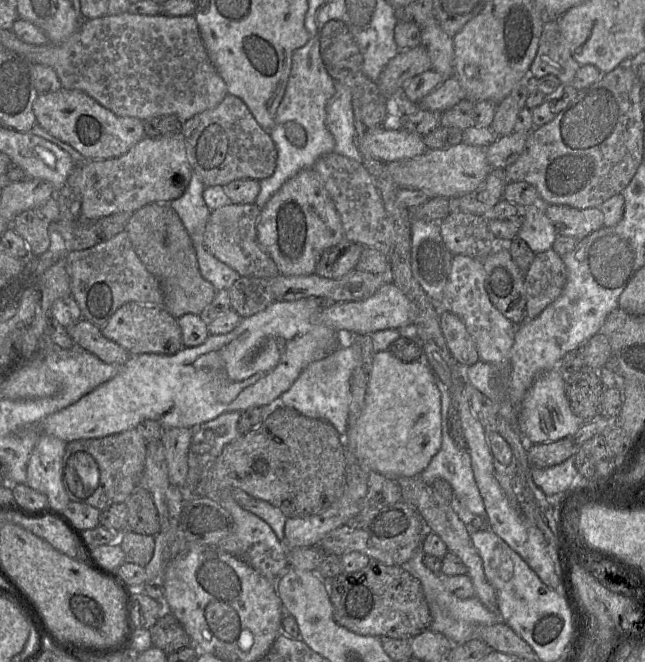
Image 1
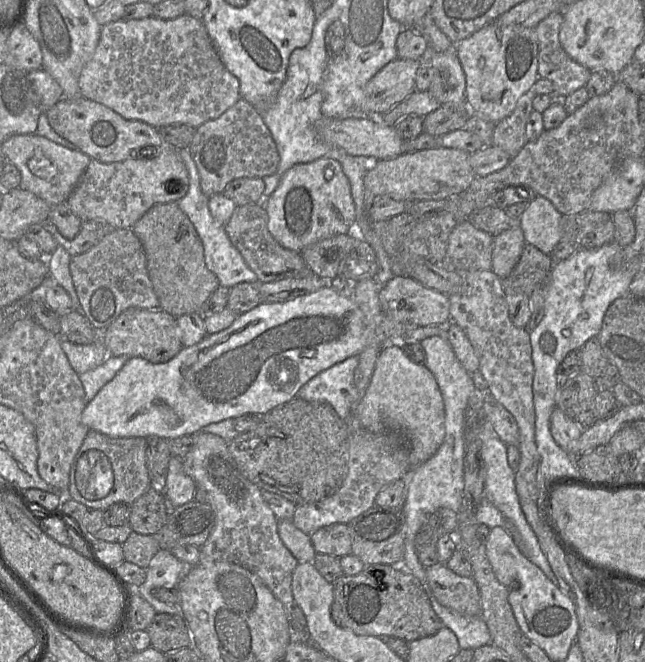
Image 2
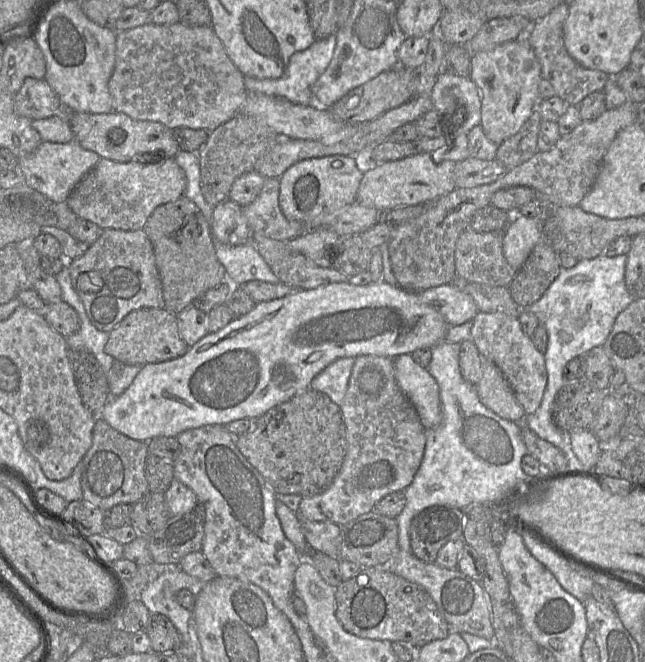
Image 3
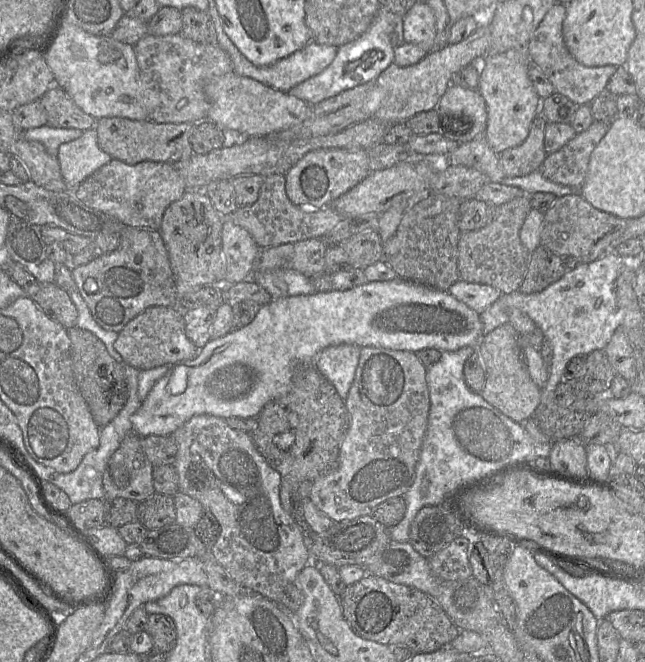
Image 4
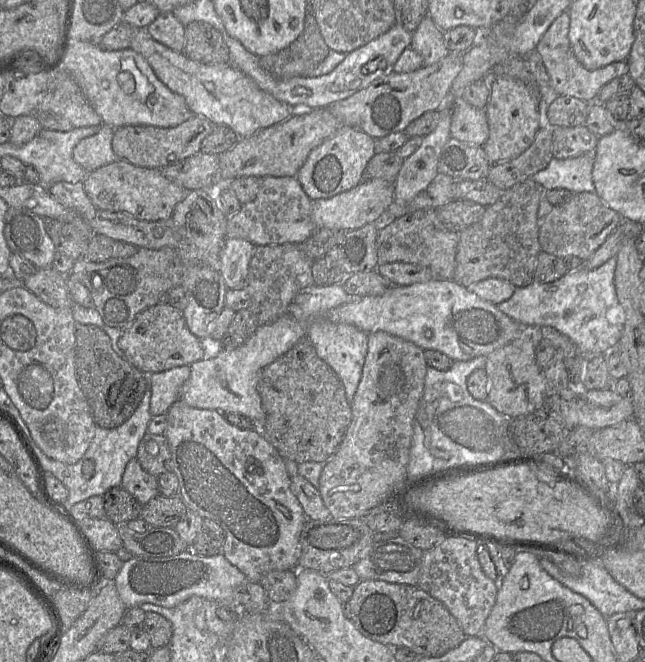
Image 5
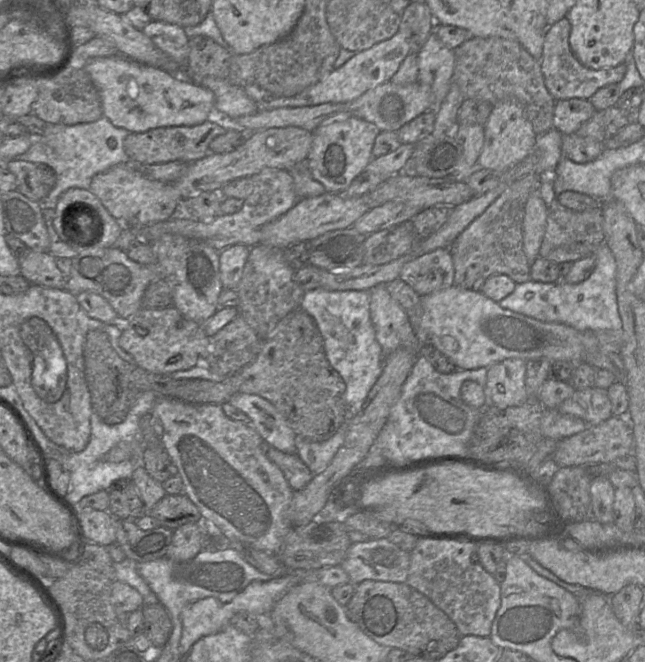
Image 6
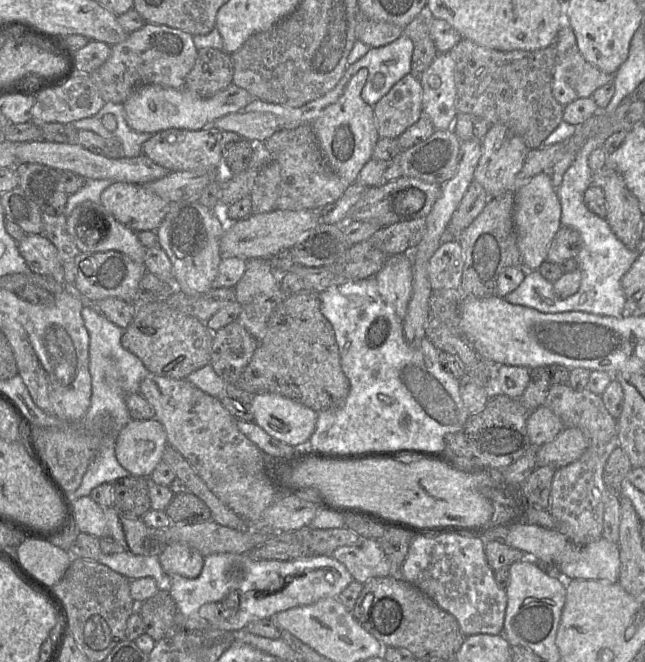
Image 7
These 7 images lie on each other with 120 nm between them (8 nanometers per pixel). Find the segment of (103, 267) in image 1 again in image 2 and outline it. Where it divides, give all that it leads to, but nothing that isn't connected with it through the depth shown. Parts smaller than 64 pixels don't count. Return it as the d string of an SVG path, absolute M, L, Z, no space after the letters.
M131 228L115 229L87 252L72 256L69 268L83 312L97 331L104 331L129 308L160 309L143 245Z

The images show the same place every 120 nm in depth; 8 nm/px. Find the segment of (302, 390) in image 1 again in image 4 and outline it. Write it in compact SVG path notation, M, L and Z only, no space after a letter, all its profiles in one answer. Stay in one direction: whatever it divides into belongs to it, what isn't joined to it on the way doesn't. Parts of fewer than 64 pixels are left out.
M355 344L332 345L321 350L314 365L333 384L345 400L353 383L359 363L361 347Z

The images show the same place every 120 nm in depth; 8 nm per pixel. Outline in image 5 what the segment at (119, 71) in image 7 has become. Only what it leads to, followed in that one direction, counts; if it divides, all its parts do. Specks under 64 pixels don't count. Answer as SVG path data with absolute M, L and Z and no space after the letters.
M159 13L157 18L146 27L147 33L157 42L176 51L184 48L184 26L171 13Z

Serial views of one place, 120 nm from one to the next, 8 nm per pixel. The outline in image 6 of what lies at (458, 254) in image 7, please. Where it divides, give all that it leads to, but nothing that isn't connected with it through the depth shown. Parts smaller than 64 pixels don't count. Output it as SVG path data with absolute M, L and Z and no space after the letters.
M438 248L406 263L399 279L424 296L454 285L454 274L449 249Z

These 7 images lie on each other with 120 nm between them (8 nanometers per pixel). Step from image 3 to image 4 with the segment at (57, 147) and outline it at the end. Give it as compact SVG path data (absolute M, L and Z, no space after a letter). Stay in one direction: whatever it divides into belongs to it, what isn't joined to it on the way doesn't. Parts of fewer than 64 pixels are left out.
M92 128L83 131L79 138L61 144L56 159L67 190L73 191L113 158L100 148L97 132Z

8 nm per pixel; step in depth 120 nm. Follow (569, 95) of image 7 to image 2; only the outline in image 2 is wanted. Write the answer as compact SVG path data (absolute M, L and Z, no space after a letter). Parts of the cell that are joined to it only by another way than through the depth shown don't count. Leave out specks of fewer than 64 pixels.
M563 11L549 14L534 28L538 44L538 78L552 82L555 99L562 98L585 86L591 71L572 60L562 48L559 30Z

